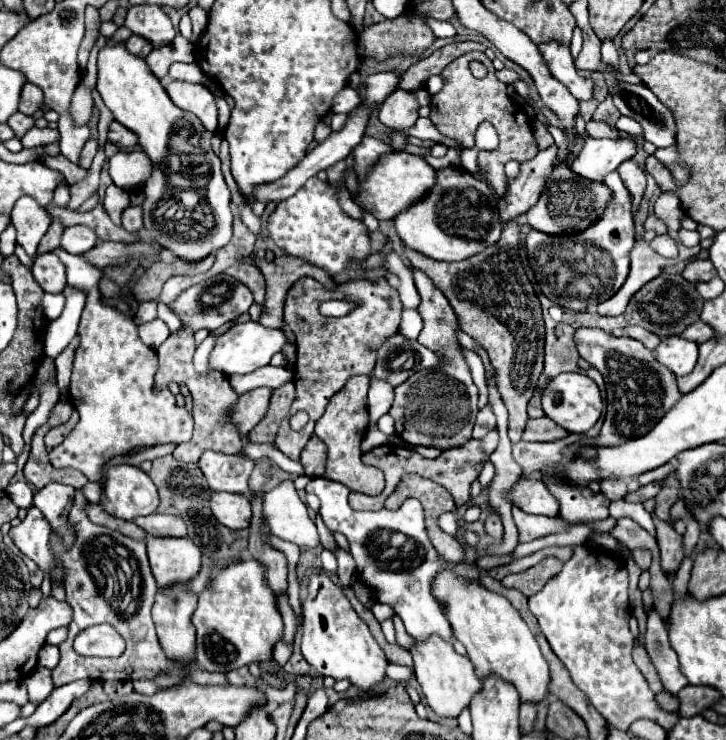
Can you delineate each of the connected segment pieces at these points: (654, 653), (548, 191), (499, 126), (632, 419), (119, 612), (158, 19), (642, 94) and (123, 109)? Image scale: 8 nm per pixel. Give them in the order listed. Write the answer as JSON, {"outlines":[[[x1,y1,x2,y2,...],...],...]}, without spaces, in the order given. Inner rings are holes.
{"outlines":[[[655,607,649,609,649,613,647,613,647,641,645,641,645,649,647,649,653,665,657,667,657,673,661,677,663,687,667,691,671,691,671,693,679,693,687,685,687,679,683,677,683,673,679,673,677,655,669,647,667,629,663,625,661,615,655,611]],[[555,165,537,205,533,205,527,211,527,223,533,229,551,233,551,235,583,231,583,229,587,229,587,225,591,225,591,221,595,221,595,217,599,217,599,213,603,213,603,205,607,205,609,195,611,193,607,193,607,187,603,183,575,177,575,173,571,173,569,165,561,165,561,167]],[[469,51,469,53,461,55,459,59,455,59,453,63,449,63,443,69,441,77,443,77,445,85,437,95,433,95,429,119,439,129,441,135,445,135,449,139,455,139,461,147,467,147,467,149,471,149,475,145,473,135,475,135,475,129,481,121,491,121,495,125,495,129,499,133,499,139,501,139,499,147,495,151,479,151,477,163,479,163,479,177,495,189,499,199,503,199,505,193,507,193,507,183,509,183,507,175,505,175,505,169,503,169,505,163,507,161,525,163,525,161,531,161,539,153,539,147,537,147,537,141,535,141,535,135,533,135,527,113,523,111,523,107,517,101,513,101,507,95,507,91,505,91,507,85,501,83,495,77,493,61,483,51],[471,59,477,59,477,61,485,63,487,77,475,79,471,75,471,71,469,71,469,61]],[[581,327,575,331,575,345,579,355,589,361,603,375,607,385,607,415,597,437,599,445,613,447,625,441,647,435,679,401,681,393,675,383,675,375,663,369,641,341,629,337,613,337,603,329]],[[77,489,73,509,69,513,69,525,75,533,75,543,65,547,63,537,57,531,51,531,51,553,63,563,65,571,65,589,67,603,73,607,73,621,69,623,69,637,59,645,61,659,53,669,55,687,65,685,75,679,103,679,105,671,113,671,117,677,119,671,127,675,127,679,151,679,161,689,181,685,185,679,191,679,201,685,223,685,227,683,225,675,209,673,201,669,197,663,187,665,187,669,179,669,179,665,171,665,165,661,163,651,159,649,155,627,151,621,151,605,155,601,157,585,151,573,147,551,143,541,135,541,125,537,119,531,113,531,103,525,95,525,87,517,89,501,83,495,83,489],[109,623,127,643,127,651,119,659,103,659,103,657,83,657,73,651,73,639,79,631,89,625]],[[133,5,127,13,125,27,129,27,135,35,147,37,153,47,171,43,177,35,171,19,159,5]],[[601,71,615,107,621,115,633,117,643,125,643,137,657,147,675,143,675,121,671,111,653,95,649,87,621,83,613,73]],[[107,41,107,45,99,51,97,67,99,67,97,91,103,103,121,125,137,133,139,145,143,147,145,153,147,149,169,149,169,135,175,133,177,127,191,127,191,119,187,119,191,115,185,113,185,119,183,119,183,109,173,105,161,81,149,71,145,59,135,57,125,47,125,41,119,41,119,43],[141,91,143,91,143,97,141,97]]]}

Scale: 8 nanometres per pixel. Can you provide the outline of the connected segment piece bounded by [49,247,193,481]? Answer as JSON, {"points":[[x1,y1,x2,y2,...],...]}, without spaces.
{"points":[[61,247,51,252,67,267,67,285,85,293,79,347,75,349,69,387,71,403,81,419,69,437,49,453,51,463,55,467,79,469,89,481,97,481,101,467,115,455,131,453,143,445,189,441,193,435,193,417,187,409,177,407,171,391,153,393,155,375,159,371,157,353,139,339,137,325,129,313,105,303,99,291,103,271]]}

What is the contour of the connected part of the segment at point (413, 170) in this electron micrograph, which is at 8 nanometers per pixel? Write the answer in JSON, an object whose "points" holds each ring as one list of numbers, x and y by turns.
{"points":[[395,151,383,161,379,161,377,169,371,169,371,177,359,185,357,203,363,203,365,209,369,209,379,221,381,219,395,219,401,211,411,207,413,203,421,201,425,193,429,193,431,185,437,183,437,171,419,155,411,155,405,151]]}

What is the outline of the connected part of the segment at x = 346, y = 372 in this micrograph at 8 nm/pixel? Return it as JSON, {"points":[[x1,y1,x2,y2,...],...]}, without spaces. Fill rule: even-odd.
{"points":[[303,277,289,291,285,301,285,321,293,329,296,341,295,389,296,397,291,411,307,411,309,423,301,431,293,431,289,419,285,419,279,427,275,445,287,457,299,461,301,451,313,435,313,425,323,415,329,399,343,389,349,377,353,375,369,375,375,369,377,349,383,345,389,335,399,331,401,321,401,299,399,291,387,283,385,277,377,281,369,279,353,279,343,283,339,289,329,291,321,283,311,277],[329,299,351,301,357,307,345,317,323,317,319,313,319,305]]}

